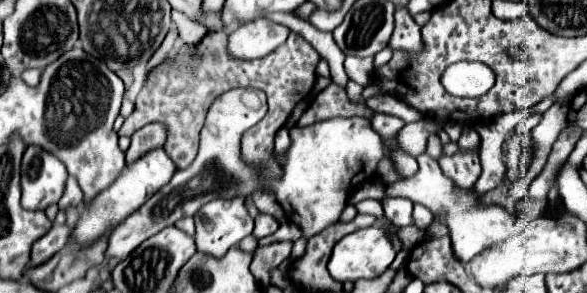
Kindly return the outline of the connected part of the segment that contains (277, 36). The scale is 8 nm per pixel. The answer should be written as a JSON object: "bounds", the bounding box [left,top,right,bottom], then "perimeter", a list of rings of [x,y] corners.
{"bounds":[227,19,291,59],"perimeter":[[[253,19],[251,23],[243,23],[239,25],[231,35],[229,35],[229,47],[227,51],[237,57],[237,59],[257,59],[257,57],[265,57],[269,55],[273,49],[277,49],[281,43],[285,43],[285,39],[289,37],[291,29],[279,23],[273,23],[269,19]]]}

